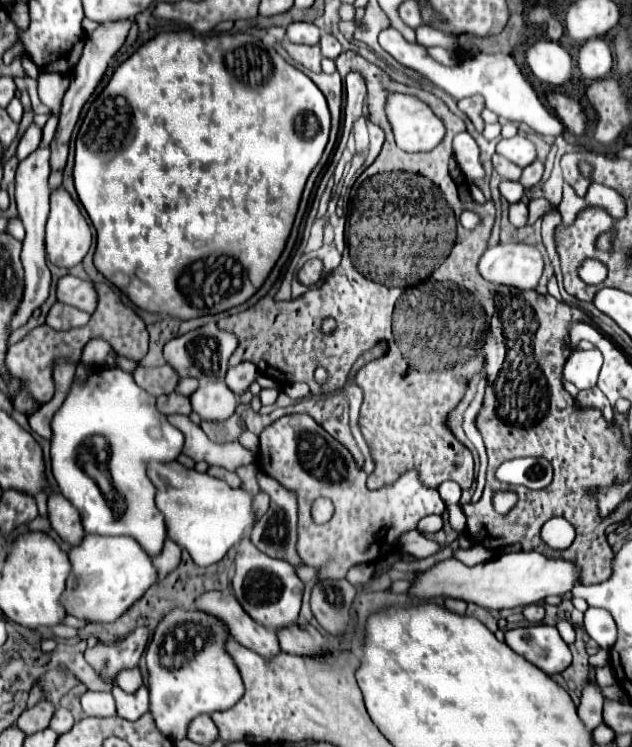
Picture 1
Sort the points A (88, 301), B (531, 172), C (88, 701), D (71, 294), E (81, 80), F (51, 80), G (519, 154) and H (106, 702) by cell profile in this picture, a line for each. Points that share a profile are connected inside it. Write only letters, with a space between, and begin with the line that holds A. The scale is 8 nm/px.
A D
B
C H
E
F
G

